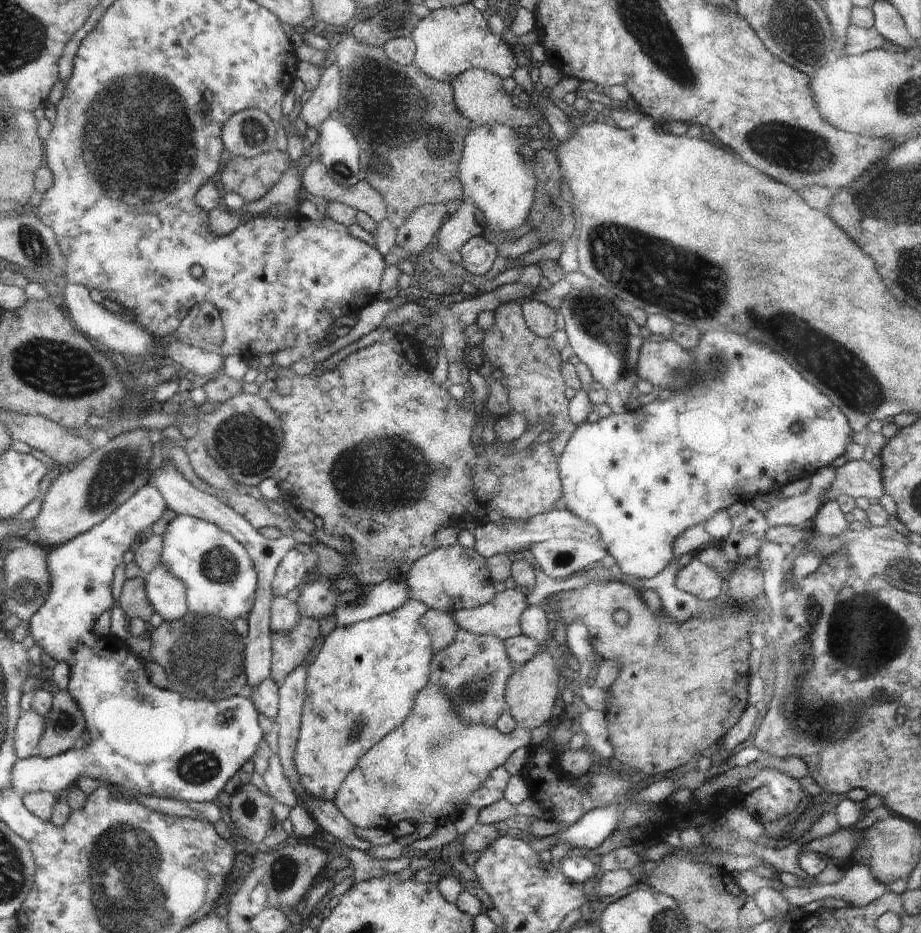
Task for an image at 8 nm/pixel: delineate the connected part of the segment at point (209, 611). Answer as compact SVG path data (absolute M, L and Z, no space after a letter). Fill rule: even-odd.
M178 515L169 524L165 533L166 549L163 555L165 564L171 572L186 582L190 611L198 615L217 615L233 621L236 617L246 618L254 602L256 592L256 570L244 546L234 539L232 533L218 524L204 521L193 515Z

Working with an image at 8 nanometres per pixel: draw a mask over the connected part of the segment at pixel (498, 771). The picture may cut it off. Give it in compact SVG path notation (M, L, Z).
M498 767L486 778L481 788L478 788L470 797L470 807L477 808L479 811L492 806L504 797L506 788L512 774L502 767Z

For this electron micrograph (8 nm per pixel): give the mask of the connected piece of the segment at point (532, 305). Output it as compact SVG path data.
M530 298L526 303L521 303L521 308L525 313L526 325L538 337L542 339L551 338L558 330L558 316L555 314L555 310L545 303Z

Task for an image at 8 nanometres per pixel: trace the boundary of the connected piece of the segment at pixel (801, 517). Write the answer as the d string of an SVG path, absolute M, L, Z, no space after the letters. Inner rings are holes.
M832 465L822 468L821 471L816 472L814 476L810 477L812 482L809 490L804 495L796 497L787 497L772 505L772 508L765 512L765 520L769 527L775 526L799 526L804 522L811 520L818 513L818 510L826 502L825 491L831 486L834 481L836 468Z

